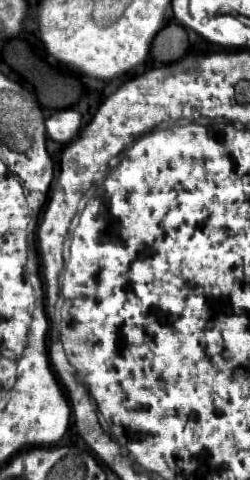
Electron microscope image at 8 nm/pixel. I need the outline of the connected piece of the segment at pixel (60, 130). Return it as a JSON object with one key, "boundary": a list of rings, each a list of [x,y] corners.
{"boundary":[[[62,110],[62,112],[53,113],[45,120],[45,128],[49,139],[66,144],[72,138],[76,138],[76,134],[80,132],[82,118],[74,110]]]}

